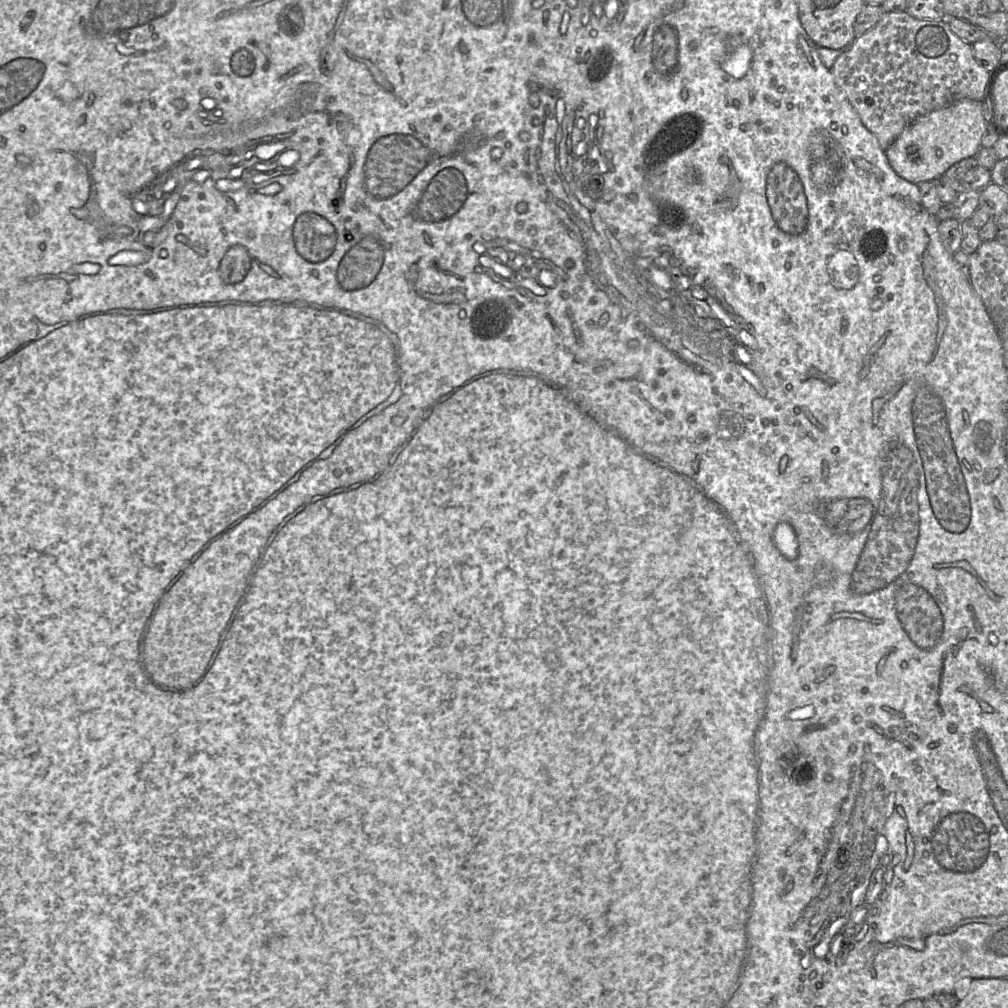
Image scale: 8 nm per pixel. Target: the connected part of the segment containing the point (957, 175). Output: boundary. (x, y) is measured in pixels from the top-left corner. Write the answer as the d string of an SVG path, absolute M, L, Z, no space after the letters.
M969 157L955 163L942 176L958 193L980 191L992 181L991 171L979 164L976 157Z

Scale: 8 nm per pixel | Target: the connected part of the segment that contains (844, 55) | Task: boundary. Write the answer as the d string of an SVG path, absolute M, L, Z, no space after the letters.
M906 11L885 13L872 28L864 32L861 36L856 37L847 48L844 48L844 51L836 59L830 71L834 77L836 85L845 93L848 101L858 113L864 126L877 138L880 147L884 151L896 140L906 126L920 116L961 99L973 99L982 102L987 79L987 70L975 59L972 45L962 40L951 31L947 18L917 19L909 15Z

